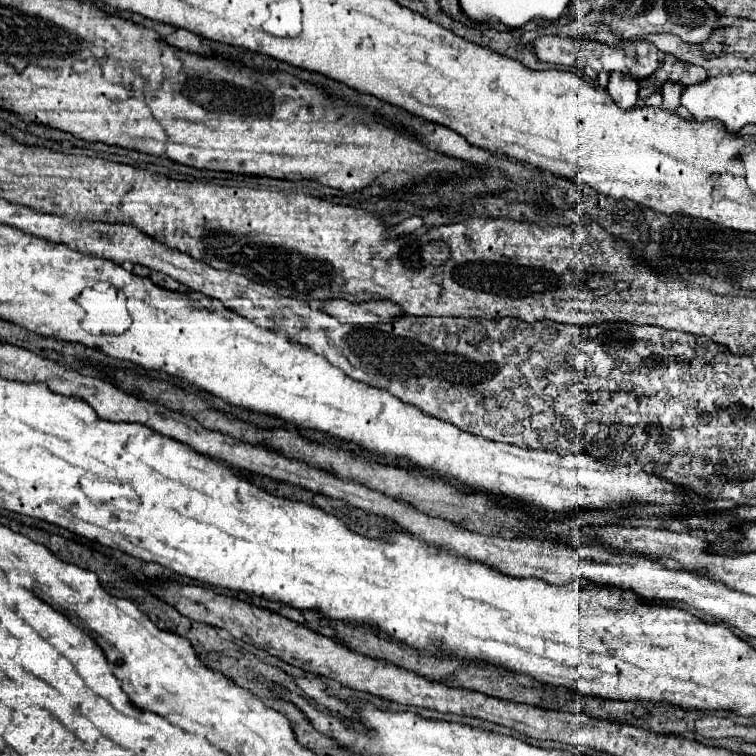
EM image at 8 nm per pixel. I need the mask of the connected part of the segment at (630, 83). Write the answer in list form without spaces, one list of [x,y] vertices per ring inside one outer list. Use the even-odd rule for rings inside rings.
[[[613,72],[609,78],[609,86],[607,92],[611,94],[611,98],[615,100],[617,106],[629,110],[637,104],[637,90],[639,90],[639,82],[633,80],[629,74],[623,72]]]

